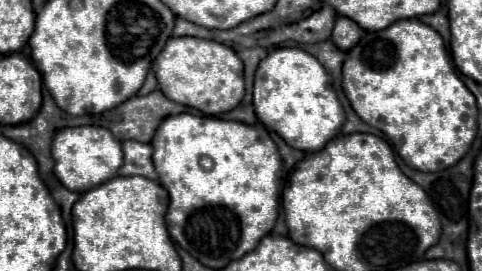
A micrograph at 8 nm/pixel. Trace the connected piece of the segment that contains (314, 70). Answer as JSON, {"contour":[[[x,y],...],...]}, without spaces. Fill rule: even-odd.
{"contour":[[[276,48],[260,62],[254,80],[254,110],[266,128],[302,152],[322,150],[344,124],[344,110],[330,84],[328,72],[312,54],[300,48]]]}

